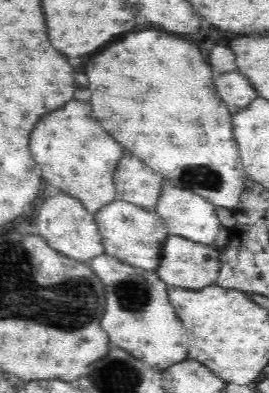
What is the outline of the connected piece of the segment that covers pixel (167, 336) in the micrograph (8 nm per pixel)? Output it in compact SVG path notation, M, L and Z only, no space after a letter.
M107 253L89 259L88 263L103 283L106 305L101 328L111 343L116 343L117 347L153 369L159 369L159 373L189 358L189 335L175 314L175 308L171 307L171 300L167 297L169 285L161 281L157 273L133 267Z

